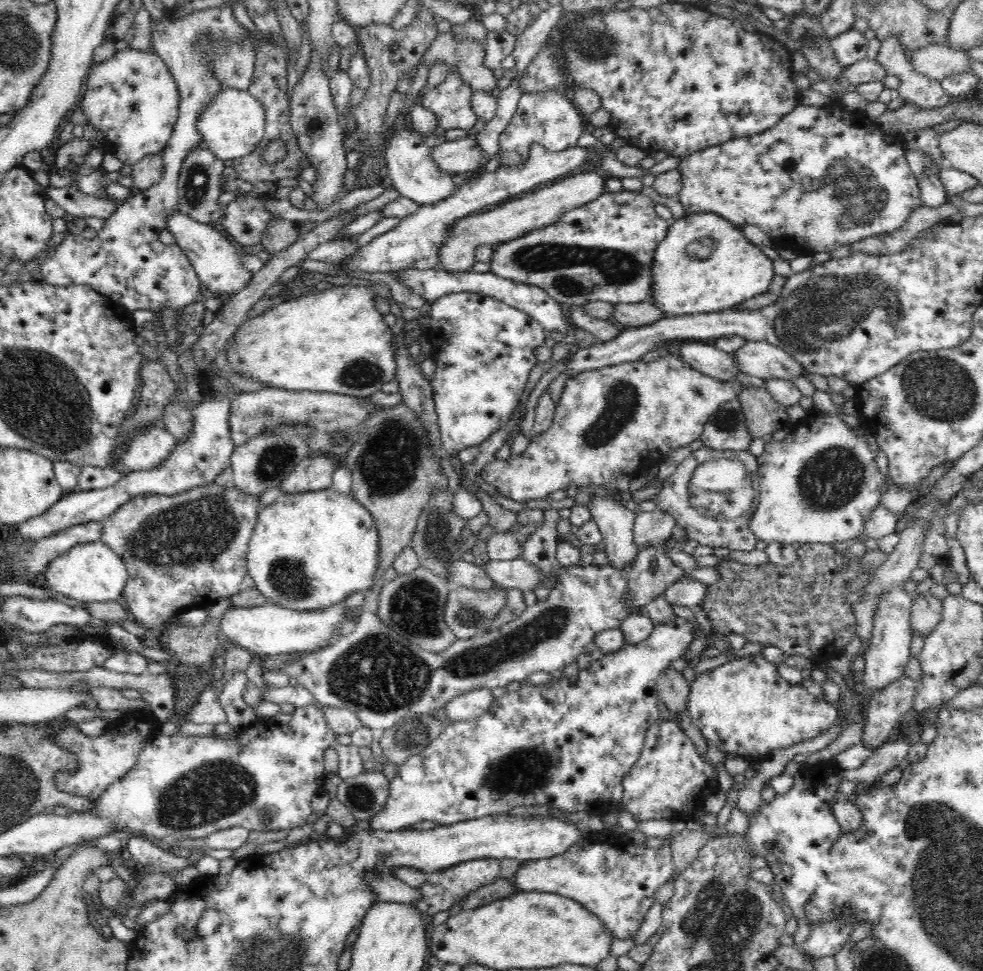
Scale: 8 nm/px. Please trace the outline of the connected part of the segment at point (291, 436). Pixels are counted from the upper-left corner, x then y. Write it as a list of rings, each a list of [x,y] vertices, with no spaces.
[[[282,425],[272,432],[260,432],[250,442],[236,447],[232,454],[231,467],[234,484],[247,496],[260,497],[265,490],[279,487],[285,478],[312,453],[309,441],[315,430],[310,425]]]

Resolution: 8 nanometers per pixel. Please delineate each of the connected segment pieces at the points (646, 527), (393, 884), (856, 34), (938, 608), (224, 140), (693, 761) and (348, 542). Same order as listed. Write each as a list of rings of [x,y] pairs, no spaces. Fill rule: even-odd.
[[[655,509],[653,512],[641,512],[635,518],[633,526],[634,542],[641,548],[644,544],[671,538],[675,524],[675,517],[661,509]]]
[[[364,873],[365,880],[376,893],[379,902],[395,901],[396,903],[413,904],[421,897],[419,888],[414,888],[390,873]]]
[[[854,28],[835,36],[830,45],[834,49],[836,59],[844,68],[859,60],[866,59],[868,52],[868,39],[864,37],[863,32]]]
[[[929,594],[913,600],[910,612],[910,625],[913,633],[920,633],[926,638],[942,620],[943,598]]]
[[[224,87],[222,93],[212,98],[212,102],[204,108],[198,120],[198,132],[202,135],[204,146],[218,158],[236,160],[248,156],[256,150],[266,132],[266,111],[264,105],[247,90]]]
[[[673,718],[667,721],[659,719],[658,722],[648,727],[639,759],[624,775],[622,784],[623,796],[619,806],[630,812],[638,822],[660,819],[678,821],[680,818],[693,821],[694,814],[704,810],[703,804],[706,799],[720,790],[714,765],[708,764],[705,758],[698,753],[694,742]]]
[[[333,488],[308,491],[296,494],[280,495],[276,501],[263,510],[259,510],[258,520],[250,537],[247,554],[248,573],[254,579],[255,588],[265,596],[267,602],[292,610],[322,611],[332,605],[340,605],[343,600],[353,592],[366,592],[373,585],[378,572],[378,560],[380,560],[379,534],[371,513],[362,504],[359,504],[351,493],[340,493]]]

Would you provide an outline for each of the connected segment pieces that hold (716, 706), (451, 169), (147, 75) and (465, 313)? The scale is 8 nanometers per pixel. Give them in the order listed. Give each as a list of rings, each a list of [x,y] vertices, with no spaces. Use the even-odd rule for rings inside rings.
[[[761,652],[728,661],[697,675],[691,684],[687,710],[692,722],[700,728],[708,742],[712,741],[726,754],[737,754],[751,761],[761,761],[769,756],[772,750],[788,748],[824,734],[830,726],[836,724],[839,712],[835,704],[824,702],[822,697],[808,693],[802,683],[790,684],[780,677],[776,664],[768,662]]]
[[[476,135],[442,141],[441,145],[432,145],[432,161],[444,172],[460,174],[484,168],[489,161],[484,157]]]
[[[126,49],[116,52],[112,58],[101,63],[93,63],[85,80],[84,92],[78,102],[89,124],[103,132],[104,152],[114,153],[124,164],[133,165],[145,156],[162,151],[172,133],[178,118],[180,95],[165,62],[151,51]]]
[[[475,292],[452,293],[431,303],[431,323],[425,334],[431,344],[436,369],[430,384],[442,438],[442,449],[457,455],[470,446],[480,446],[511,419],[532,368],[536,366],[534,351],[544,344],[546,332],[528,313],[516,310],[500,300]]]

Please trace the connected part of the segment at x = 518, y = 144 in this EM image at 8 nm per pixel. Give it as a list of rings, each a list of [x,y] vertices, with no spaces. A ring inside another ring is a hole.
[[[543,91],[524,93],[518,102],[516,112],[502,132],[500,165],[521,165],[529,157],[533,145],[542,145],[548,152],[560,152],[576,146],[583,130],[583,116],[574,105],[570,92]]]

